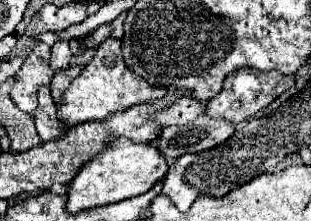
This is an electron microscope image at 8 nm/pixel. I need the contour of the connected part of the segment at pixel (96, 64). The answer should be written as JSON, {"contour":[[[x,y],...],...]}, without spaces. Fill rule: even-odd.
{"contour":[[[109,37],[97,47],[93,59],[81,71],[81,75],[71,83],[69,91],[65,91],[63,101],[57,107],[57,115],[65,125],[101,121],[115,111],[123,111],[139,103],[155,101],[165,95],[167,95],[167,87],[153,87],[145,79],[141,79],[141,75],[133,75],[133,71],[125,67],[125,61],[121,57],[121,41],[115,37]]]}

